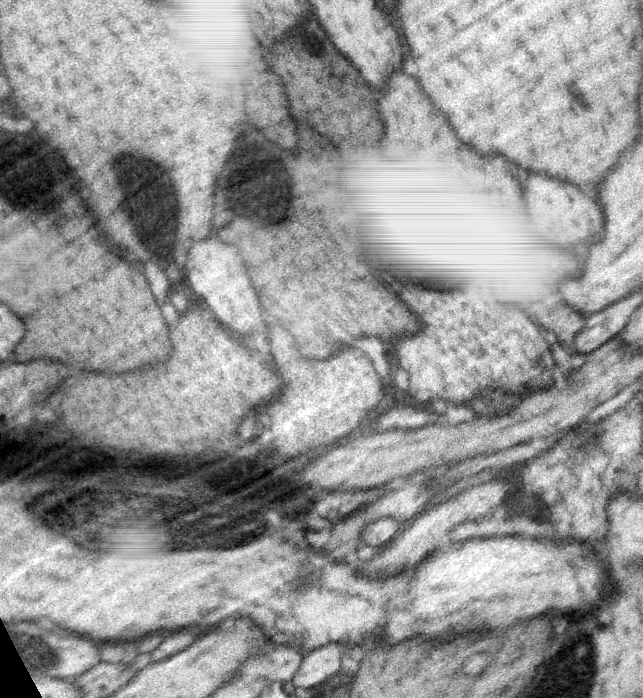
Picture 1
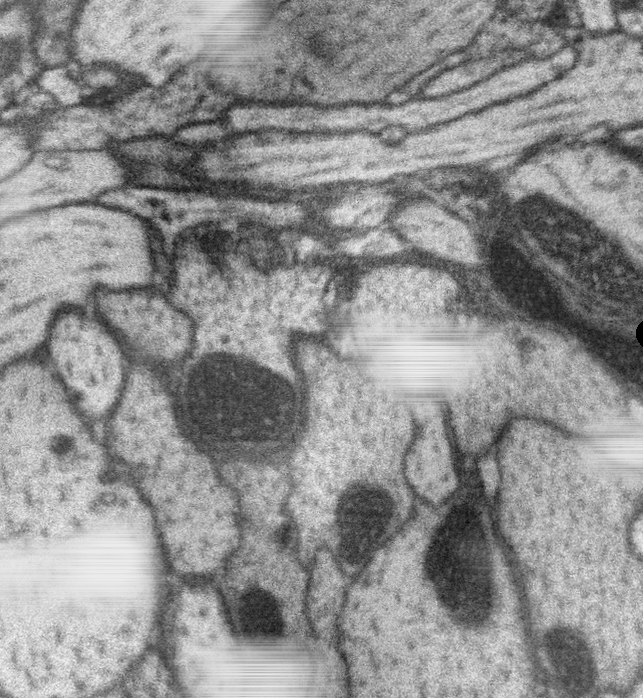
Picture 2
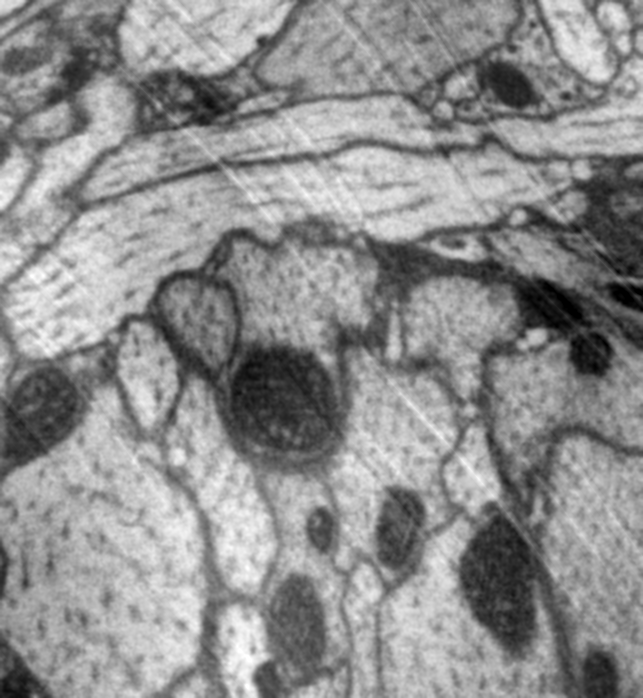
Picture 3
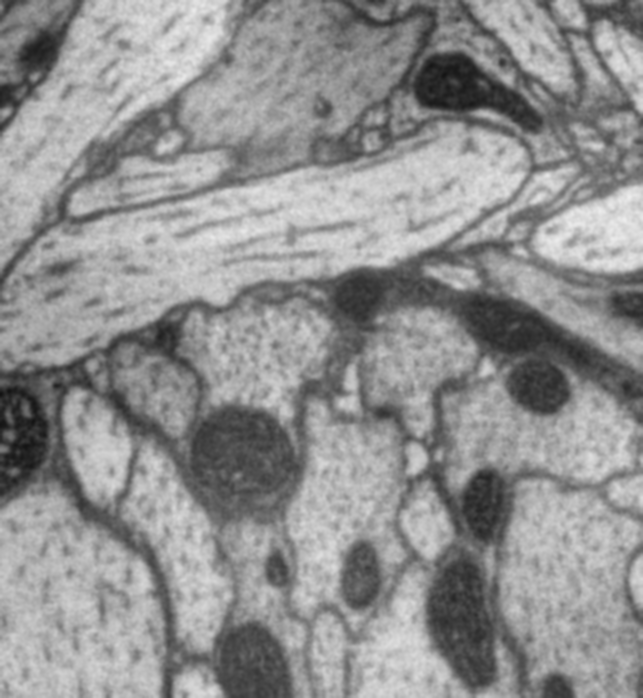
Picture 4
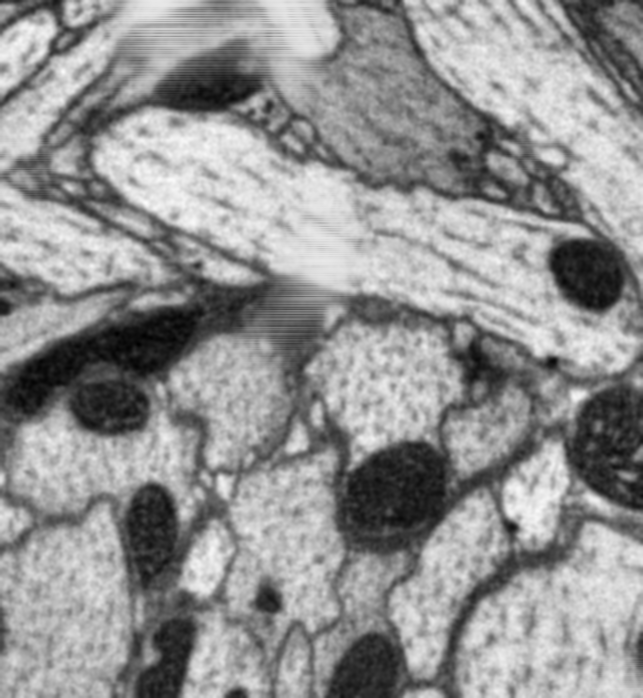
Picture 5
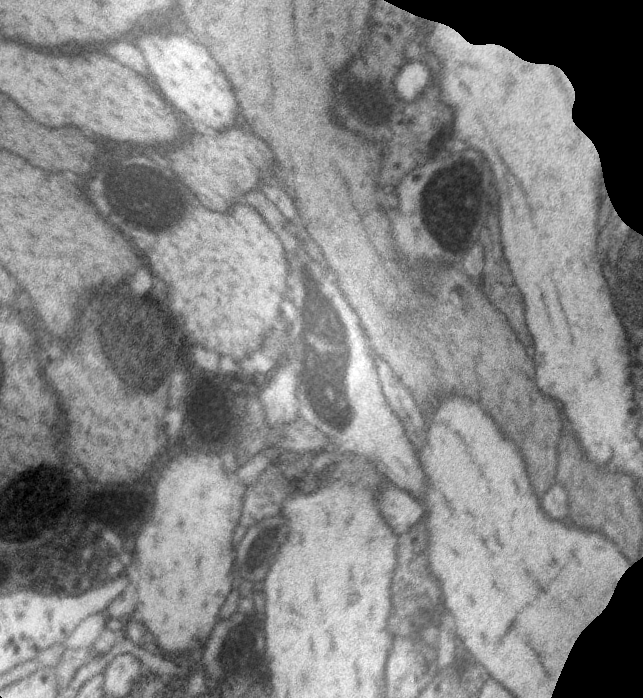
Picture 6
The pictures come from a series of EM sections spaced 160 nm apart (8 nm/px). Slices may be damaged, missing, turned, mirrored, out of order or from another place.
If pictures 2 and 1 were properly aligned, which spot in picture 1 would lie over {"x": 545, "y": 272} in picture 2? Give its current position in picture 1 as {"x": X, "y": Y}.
{"x": 188, "y": 491}

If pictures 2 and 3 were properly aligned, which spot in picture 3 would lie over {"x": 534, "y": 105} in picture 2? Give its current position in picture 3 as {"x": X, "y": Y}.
{"x": 574, "y": 124}

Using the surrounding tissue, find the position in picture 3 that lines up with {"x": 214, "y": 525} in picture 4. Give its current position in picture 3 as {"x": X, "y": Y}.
{"x": 259, "y": 504}

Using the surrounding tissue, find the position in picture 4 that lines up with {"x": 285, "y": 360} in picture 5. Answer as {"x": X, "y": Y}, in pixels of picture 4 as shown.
{"x": 366, "y": 351}

